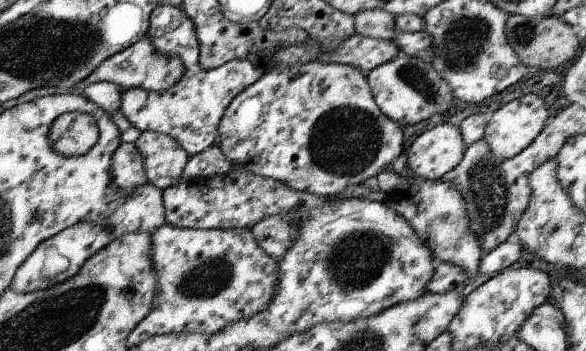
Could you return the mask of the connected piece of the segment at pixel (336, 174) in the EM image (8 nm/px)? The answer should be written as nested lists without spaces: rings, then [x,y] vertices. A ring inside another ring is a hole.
[[[312,59],[305,63],[292,63],[291,65],[268,70],[253,85],[244,89],[226,110],[214,145],[220,146],[223,155],[226,155],[229,159],[231,158],[233,168],[236,171],[252,171],[254,174],[276,179],[286,183],[295,191],[306,191],[321,197],[334,197],[347,189],[347,186],[363,183],[367,178],[377,176],[382,168],[387,168],[388,165],[394,162],[395,158],[400,157],[404,152],[404,132],[396,124],[396,121],[389,119],[376,104],[366,73],[355,66],[335,62],[325,63],[318,59]]]

